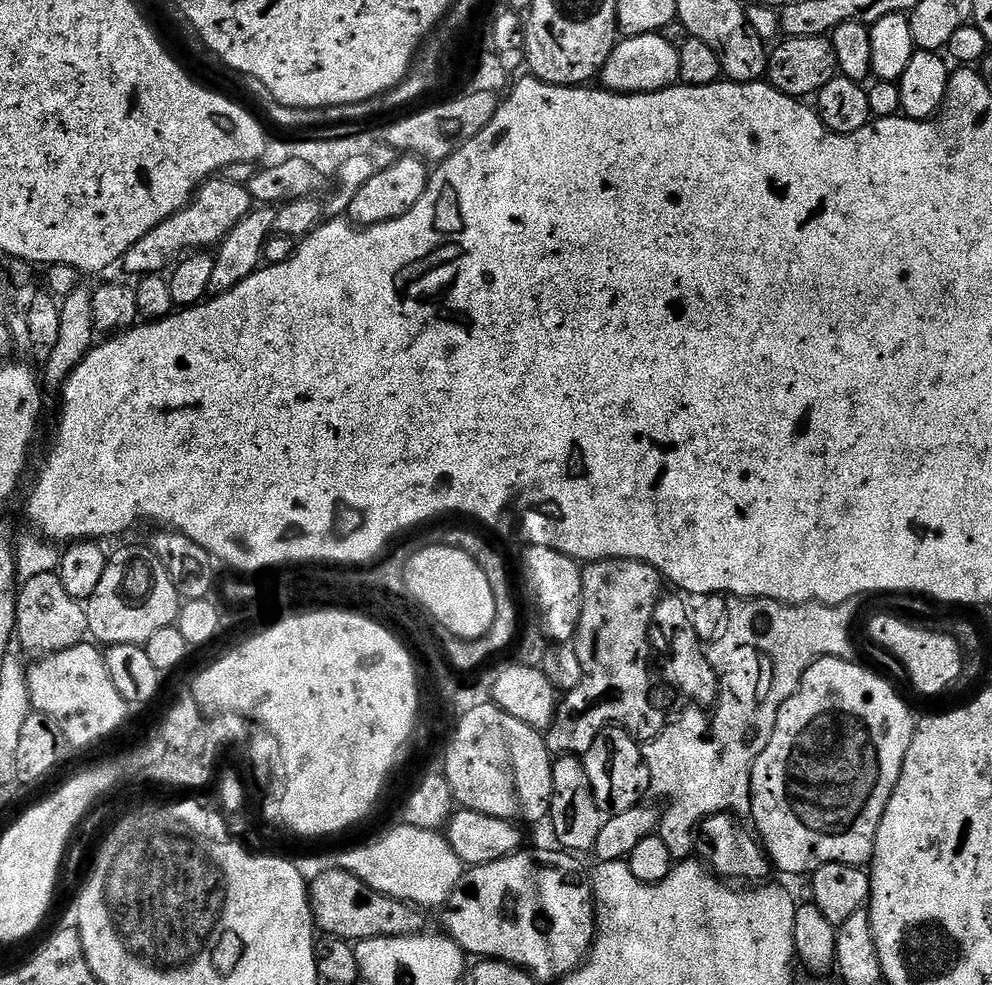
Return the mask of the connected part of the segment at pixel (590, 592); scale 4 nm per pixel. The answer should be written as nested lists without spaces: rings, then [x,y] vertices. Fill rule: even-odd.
[[[597,560],[595,562],[589,563],[587,567],[585,567],[582,571],[582,614],[580,615],[580,621],[578,622],[578,630],[576,631],[576,635],[574,637],[574,647],[576,653],[578,654],[578,662],[582,662],[582,682],[578,682],[578,686],[574,686],[574,690],[570,690],[569,692],[563,693],[559,697],[557,706],[556,706],[556,716],[552,719],[552,724],[547,728],[547,730],[543,733],[544,741],[546,742],[546,746],[548,747],[549,752],[555,754],[557,757],[561,756],[579,756],[584,757],[587,752],[590,750],[590,746],[594,746],[594,738],[598,738],[598,734],[606,727],[616,725],[621,728],[624,728],[627,732],[632,733],[633,736],[639,738],[641,741],[647,742],[653,740],[655,736],[657,736],[663,729],[666,723],[665,717],[662,718],[660,716],[655,716],[652,713],[652,704],[648,701],[648,691],[652,688],[652,676],[648,673],[648,636],[650,640],[650,633],[653,631],[652,626],[652,615],[654,614],[654,610],[656,609],[656,603],[659,602],[662,589],[660,589],[660,584],[662,585],[662,577],[659,572],[657,572],[656,568],[652,564],[643,564],[640,560]]]

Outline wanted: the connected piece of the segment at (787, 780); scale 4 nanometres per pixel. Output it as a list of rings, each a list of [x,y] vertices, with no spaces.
[[[823,656],[815,660],[806,670],[796,693],[778,710],[778,722],[774,722],[774,734],[770,734],[770,742],[766,742],[766,750],[758,754],[752,763],[752,810],[750,819],[756,823],[755,835],[758,837],[773,869],[785,872],[788,876],[804,876],[817,872],[827,864],[855,864],[864,866],[874,854],[874,842],[878,838],[878,822],[882,822],[882,814],[886,814],[886,802],[890,802],[890,794],[894,794],[894,786],[898,786],[898,774],[902,774],[902,762],[906,762],[906,750],[910,750],[910,742],[916,733],[917,717],[912,717],[908,704],[879,676],[868,668],[856,664],[855,659],[839,660],[833,656]]]

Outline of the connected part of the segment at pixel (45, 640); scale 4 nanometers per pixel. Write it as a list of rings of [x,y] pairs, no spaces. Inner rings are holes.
[[[43,572],[19,585],[16,593],[15,639],[32,658],[49,656],[85,643],[88,631],[88,609],[81,601],[66,594],[56,572]]]

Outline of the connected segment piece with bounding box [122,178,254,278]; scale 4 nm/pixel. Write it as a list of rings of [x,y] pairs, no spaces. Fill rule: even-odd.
[[[221,178],[205,180],[186,207],[166,218],[166,222],[154,226],[154,230],[150,230],[146,238],[138,238],[138,242],[134,242],[130,250],[126,250],[122,268],[136,276],[135,278],[143,278],[171,269],[174,262],[179,261],[185,254],[215,249],[226,238],[226,234],[230,234],[230,230],[234,230],[234,226],[238,226],[238,222],[246,218],[246,214],[252,211],[253,207],[253,198],[245,185]]]

